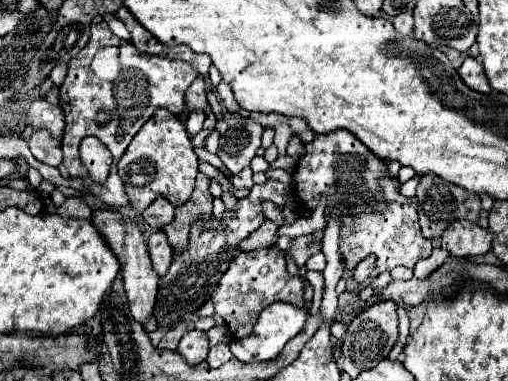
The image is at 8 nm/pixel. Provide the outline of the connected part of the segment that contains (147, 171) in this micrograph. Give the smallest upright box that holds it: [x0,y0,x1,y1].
[118,109,200,215]

